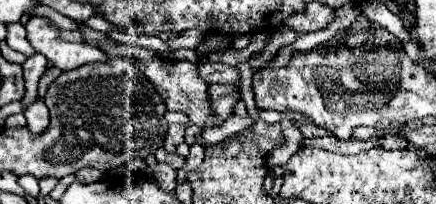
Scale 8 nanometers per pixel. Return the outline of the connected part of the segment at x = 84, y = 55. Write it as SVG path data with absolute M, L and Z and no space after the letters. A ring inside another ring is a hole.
M31 16L25 24L27 38L33 48L61 70L73 70L91 62L105 62L107 54L87 42L69 44L61 38L61 30L43 16Z

